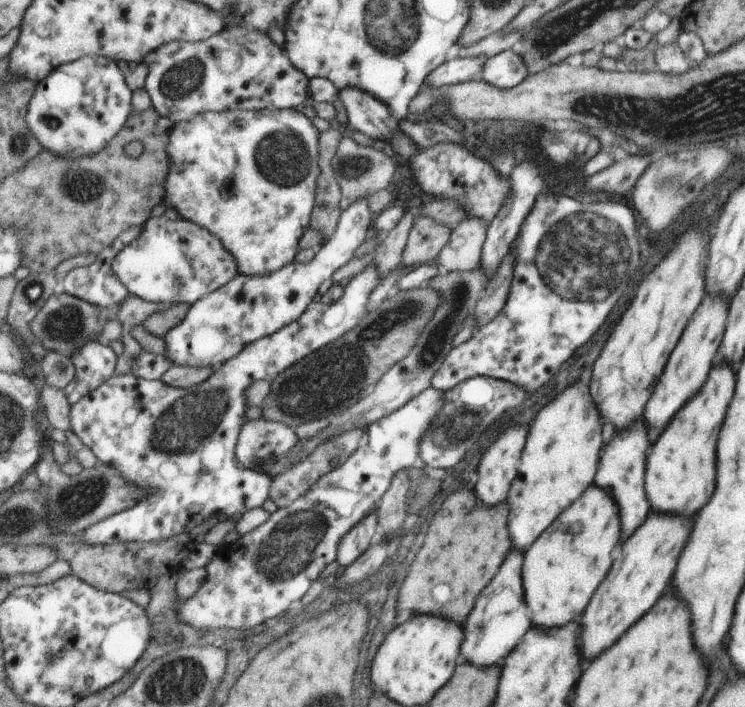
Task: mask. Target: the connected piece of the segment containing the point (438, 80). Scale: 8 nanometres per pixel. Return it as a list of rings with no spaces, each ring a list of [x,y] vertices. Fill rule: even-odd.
[[[480,56],[479,58],[456,59],[450,57],[426,76],[426,80],[419,86],[419,91],[422,92],[428,87],[439,89],[440,87],[452,87],[464,83],[464,80],[468,80],[470,76],[481,71],[487,60]]]

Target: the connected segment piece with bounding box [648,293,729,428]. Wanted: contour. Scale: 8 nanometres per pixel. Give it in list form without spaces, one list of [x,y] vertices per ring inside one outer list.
[[[708,293],[704,298],[704,306],[696,311],[696,318],[692,318],[692,326],[684,330],[684,342],[676,346],[676,354],[672,354],[672,362],[668,362],[668,370],[664,370],[664,378],[660,378],[660,386],[656,386],[656,394],[652,394],[652,402],[648,402],[648,422],[652,428],[664,428],[670,418],[702,388],[708,370],[714,362],[718,346],[722,342],[726,314],[728,314],[728,297]]]

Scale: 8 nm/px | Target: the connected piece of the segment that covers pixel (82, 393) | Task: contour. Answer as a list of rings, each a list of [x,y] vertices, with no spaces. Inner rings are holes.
[[[92,339],[73,354],[77,377],[65,391],[70,402],[76,404],[91,392],[98,390],[118,370],[120,357],[103,339]]]

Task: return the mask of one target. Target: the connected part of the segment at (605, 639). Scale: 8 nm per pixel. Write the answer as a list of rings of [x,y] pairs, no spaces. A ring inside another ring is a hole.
[[[650,512],[642,526],[624,542],[624,546],[620,546],[620,556],[616,558],[616,566],[612,566],[612,574],[608,574],[608,582],[604,582],[600,590],[596,590],[596,598],[592,598],[588,614],[584,614],[582,618],[584,656],[588,660],[610,648],[620,638],[620,634],[624,634],[634,622],[638,622],[640,616],[646,614],[666,592],[690,532],[690,516]]]

